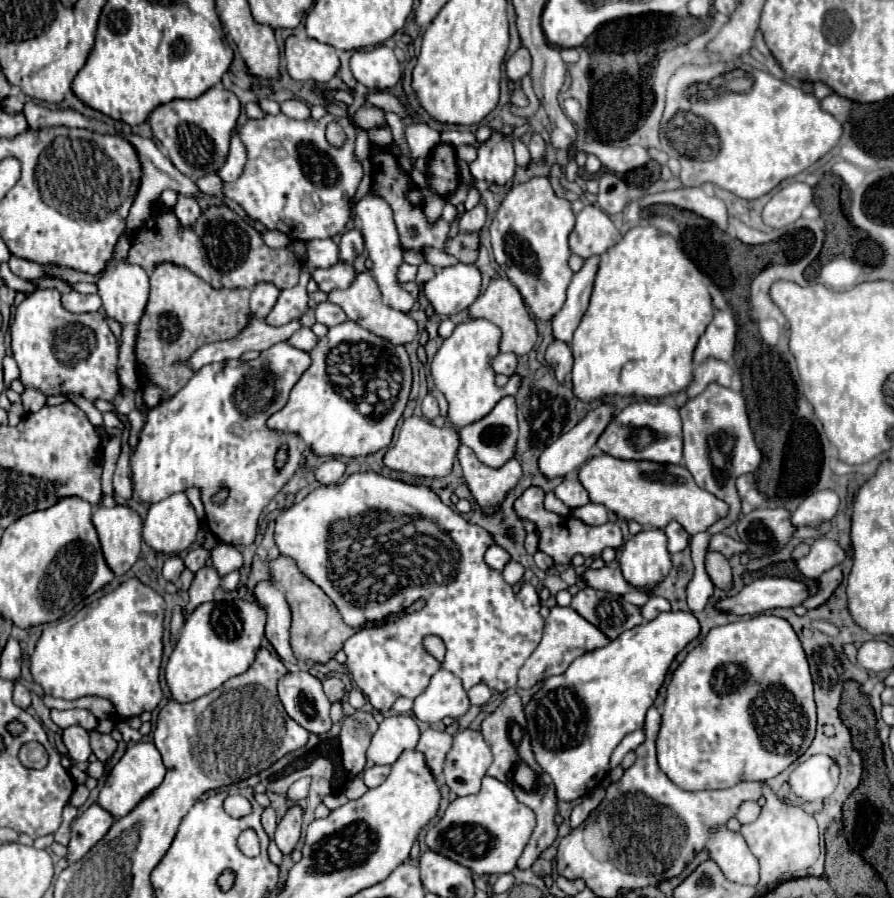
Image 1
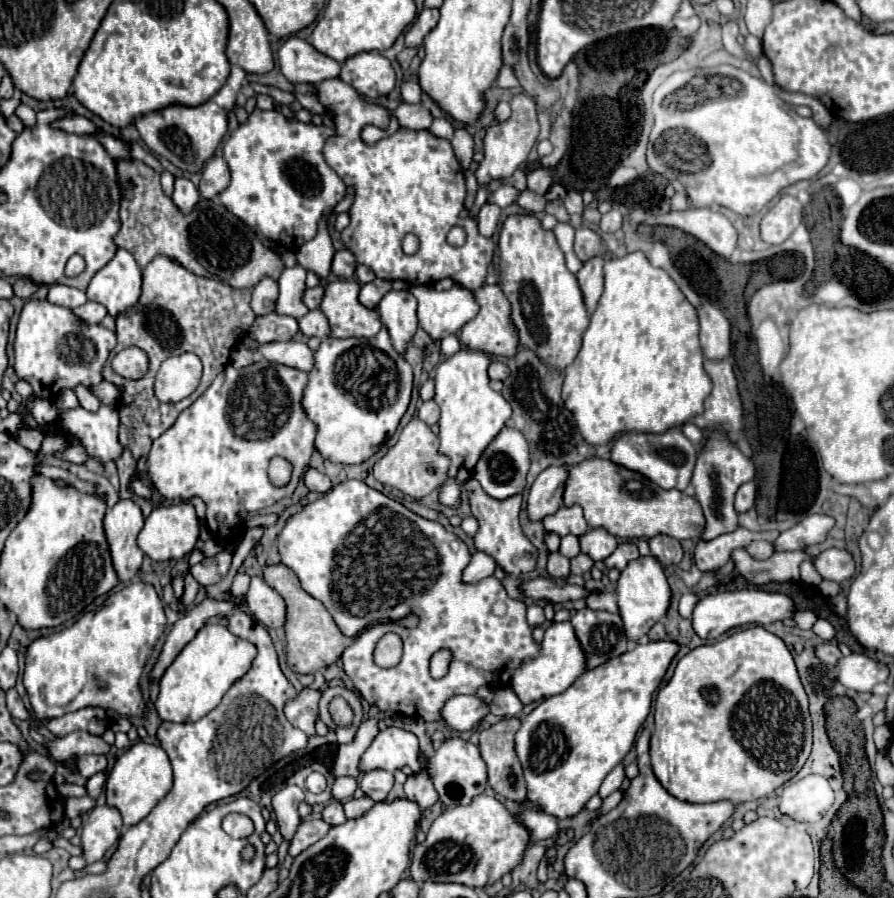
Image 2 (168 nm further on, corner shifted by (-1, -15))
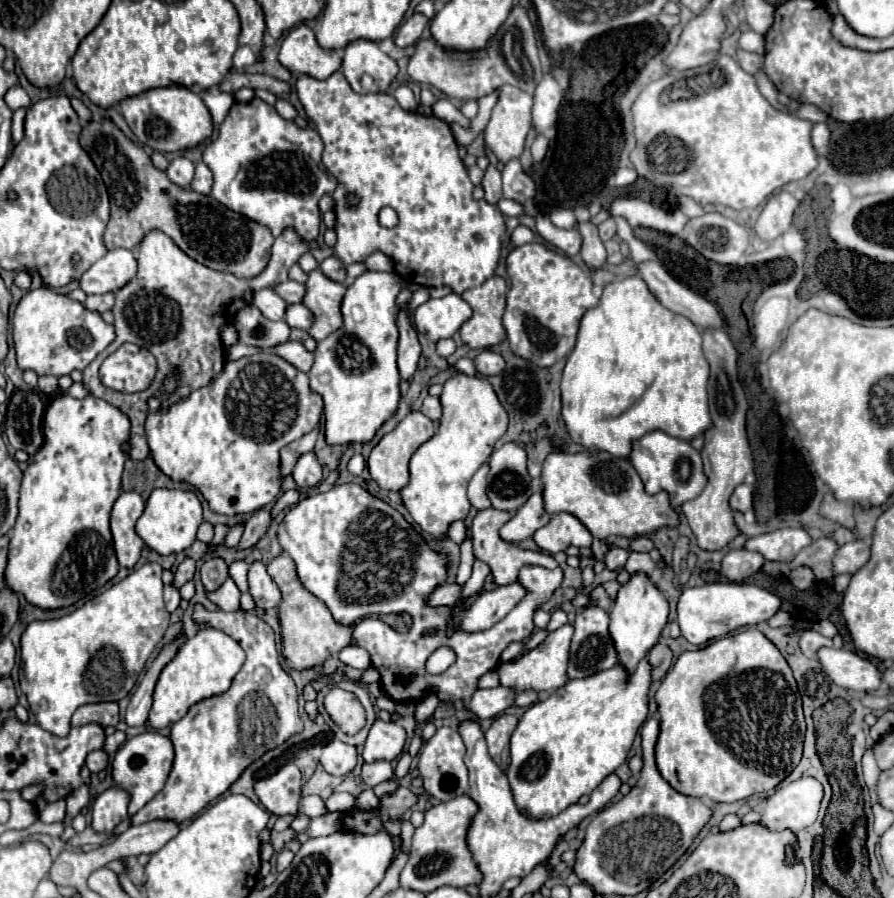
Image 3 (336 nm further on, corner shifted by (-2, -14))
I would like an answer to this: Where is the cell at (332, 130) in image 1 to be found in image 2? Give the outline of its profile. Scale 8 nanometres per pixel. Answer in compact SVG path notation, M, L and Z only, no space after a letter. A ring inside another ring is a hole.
M340 77L318 83L316 95L336 125L334 135L324 145L324 159L346 187L354 189L354 201L348 211L350 225L340 237L356 261L370 267L376 277L390 281L400 279L410 285L432 285L448 277L468 291L482 287L494 257L494 243L478 233L476 217L464 213L464 173L450 141L432 135L428 129L414 131L400 127L394 135L366 145L360 137L362 129L366 125L386 129L390 111L364 101ZM454 225L466 229L466 243L462 247L452 247L446 241ZM406 233L414 233L420 239L420 247L412 255L402 251L402 237Z

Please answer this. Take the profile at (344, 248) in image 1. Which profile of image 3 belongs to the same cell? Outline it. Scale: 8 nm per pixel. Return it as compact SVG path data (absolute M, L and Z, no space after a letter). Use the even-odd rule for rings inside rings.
M329 256L327 260L323 260L319 268L321 268L321 272L323 272L325 276L329 276L331 280L345 284L345 278L347 278L347 270L345 270L343 262L341 262L337 256Z

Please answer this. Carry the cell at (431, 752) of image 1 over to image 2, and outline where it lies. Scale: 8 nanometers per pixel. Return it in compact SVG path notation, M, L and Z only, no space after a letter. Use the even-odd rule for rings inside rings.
M422 763L422 773L420 775L410 775L408 781L404 783L404 793L408 801L418 803L422 809L432 807L438 801L438 793L434 791L434 785L430 783L430 777L426 775L424 763Z

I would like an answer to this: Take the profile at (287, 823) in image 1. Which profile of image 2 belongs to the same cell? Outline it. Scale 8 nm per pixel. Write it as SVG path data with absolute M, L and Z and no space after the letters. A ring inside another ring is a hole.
M286 785L272 795L272 809L276 815L276 823L286 841L292 841L302 821L298 815L298 805L302 801L304 801L304 791L296 785Z

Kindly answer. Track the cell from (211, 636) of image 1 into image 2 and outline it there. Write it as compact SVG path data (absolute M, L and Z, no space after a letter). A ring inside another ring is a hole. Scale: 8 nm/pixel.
M204 625L162 675L160 693L156 699L158 717L172 723L202 719L222 701L224 693L232 687L232 683L248 673L254 657L256 647L232 635L224 625Z

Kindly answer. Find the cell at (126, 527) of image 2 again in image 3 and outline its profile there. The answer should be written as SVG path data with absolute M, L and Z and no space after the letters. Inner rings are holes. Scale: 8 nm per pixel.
M123 492L111 510L111 532L113 532L113 546L121 568L133 570L137 564L143 540L135 534L135 522L145 510L145 502L137 492Z

